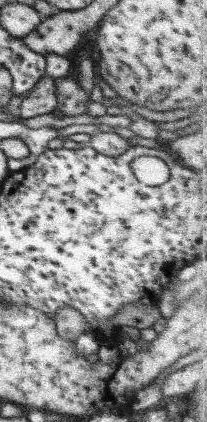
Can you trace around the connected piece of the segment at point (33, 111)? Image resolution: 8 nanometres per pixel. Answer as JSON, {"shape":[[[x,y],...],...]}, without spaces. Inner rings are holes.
{"shape":[[[45,75],[36,84],[37,88],[20,104],[18,111],[21,118],[27,119],[35,115],[56,112],[54,78]]]}

